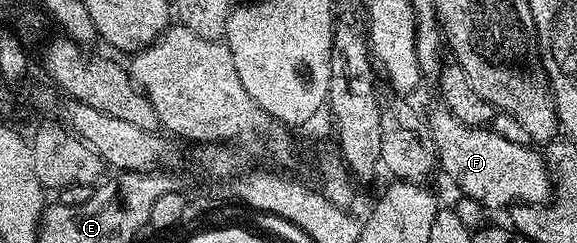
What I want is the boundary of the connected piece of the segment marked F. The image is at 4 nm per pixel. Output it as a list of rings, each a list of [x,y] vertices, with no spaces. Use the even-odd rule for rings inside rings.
[[[437,108],[430,118],[430,133],[436,146],[436,157],[439,169],[448,173],[448,178],[457,186],[459,193],[480,202],[489,211],[499,206],[509,207],[511,204],[544,204],[549,201],[554,190],[554,182],[548,172],[548,163],[543,153],[531,145],[524,146],[523,141],[506,140],[498,131],[483,126],[467,126],[462,124],[452,113],[443,108]]]

